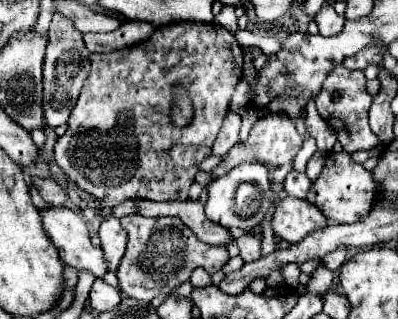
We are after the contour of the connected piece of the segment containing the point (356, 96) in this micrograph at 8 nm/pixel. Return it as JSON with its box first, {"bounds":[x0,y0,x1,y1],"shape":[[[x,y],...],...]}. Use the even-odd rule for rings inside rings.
{"bounds":[316,65,380,151],"shape":[[[338,65],[328,73],[326,81],[322,83],[316,97],[316,107],[320,117],[338,131],[338,141],[342,143],[344,151],[372,151],[380,145],[378,135],[368,125],[370,103],[372,97],[366,93],[366,77],[362,71],[350,71]]]}

